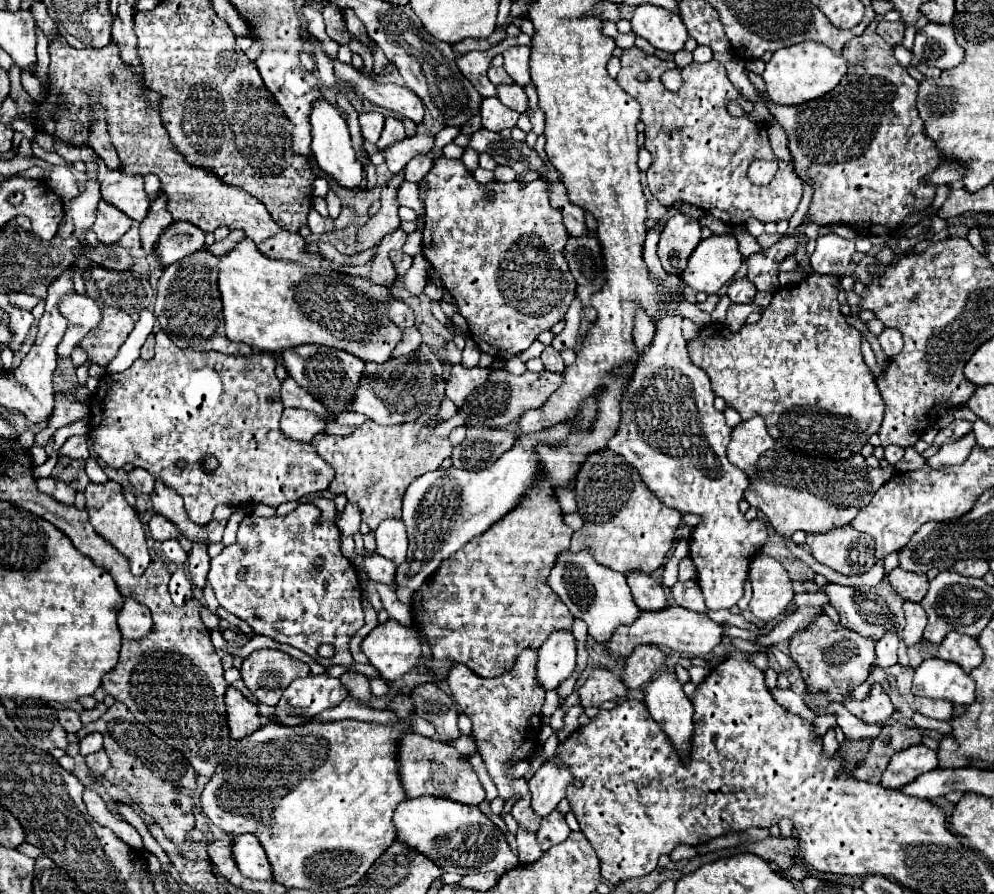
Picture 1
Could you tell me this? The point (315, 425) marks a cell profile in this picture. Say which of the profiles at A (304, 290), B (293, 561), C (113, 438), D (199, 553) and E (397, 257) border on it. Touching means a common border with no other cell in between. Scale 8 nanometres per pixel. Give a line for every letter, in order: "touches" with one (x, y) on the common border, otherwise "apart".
A: apart
B: apart
C: touches (285, 434)
D: apart
E: apart

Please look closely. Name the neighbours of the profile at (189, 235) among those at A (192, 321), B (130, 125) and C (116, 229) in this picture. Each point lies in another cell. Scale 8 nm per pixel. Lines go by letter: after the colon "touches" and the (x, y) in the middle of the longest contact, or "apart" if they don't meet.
A: touches (184, 257)
B: touches (192, 224)
C: apart

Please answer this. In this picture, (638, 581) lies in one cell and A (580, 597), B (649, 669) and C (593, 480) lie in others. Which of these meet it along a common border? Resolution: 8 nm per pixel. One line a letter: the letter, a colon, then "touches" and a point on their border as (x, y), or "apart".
A: touches (632, 595)
B: apart
C: touches (639, 571)

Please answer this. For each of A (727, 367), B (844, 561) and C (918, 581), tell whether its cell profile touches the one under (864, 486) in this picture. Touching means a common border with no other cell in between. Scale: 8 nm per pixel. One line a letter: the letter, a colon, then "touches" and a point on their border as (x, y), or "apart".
A: touches (770, 434)
B: touches (828, 530)
C: apart

